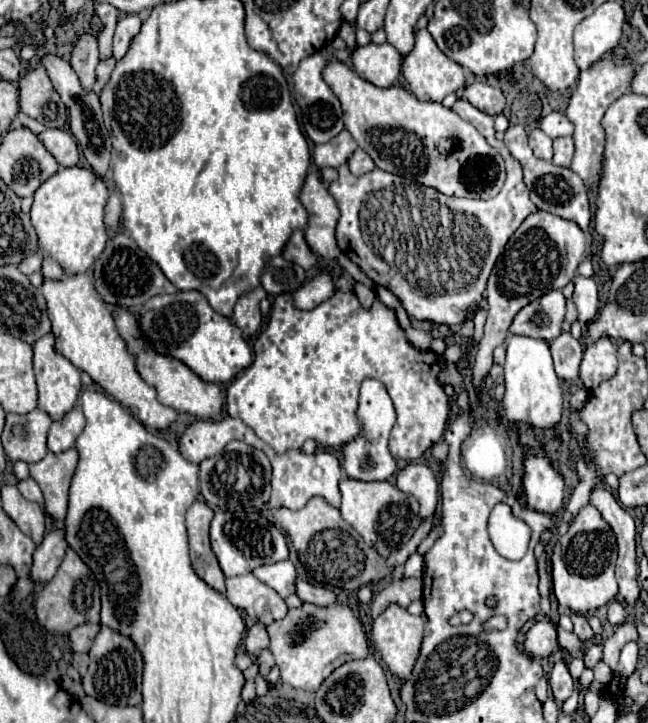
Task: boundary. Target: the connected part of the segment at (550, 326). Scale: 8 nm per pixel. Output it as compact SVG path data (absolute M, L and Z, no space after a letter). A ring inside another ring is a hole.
M550 290L536 302L524 306L512 320L508 332L550 342L562 330L564 312L566 312L566 298L562 296L560 290Z

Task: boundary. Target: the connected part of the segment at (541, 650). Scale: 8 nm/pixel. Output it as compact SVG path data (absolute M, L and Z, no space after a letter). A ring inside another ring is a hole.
M548 620L536 622L528 632L524 640L524 652L532 658L546 658L552 654L556 646L556 628Z

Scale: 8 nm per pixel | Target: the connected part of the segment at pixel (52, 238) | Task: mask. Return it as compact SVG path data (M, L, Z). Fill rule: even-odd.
M80 166L60 168L34 192L30 216L38 234L38 242L64 268L66 274L82 274L90 270L94 260L102 254L108 240L102 222L106 200L108 188L102 178Z

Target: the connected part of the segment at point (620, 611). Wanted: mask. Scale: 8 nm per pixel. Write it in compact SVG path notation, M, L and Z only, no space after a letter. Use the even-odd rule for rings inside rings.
M614 598L610 604L608 604L608 622L610 624L622 624L626 620L626 610L624 610L624 604L620 602L620 598Z

